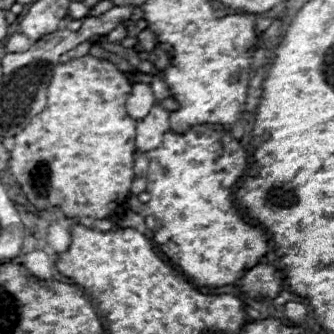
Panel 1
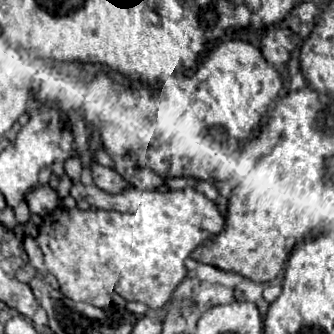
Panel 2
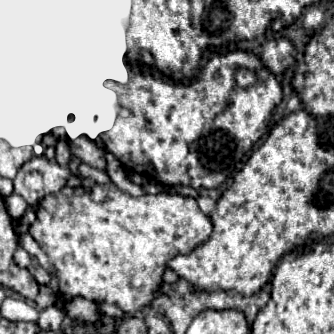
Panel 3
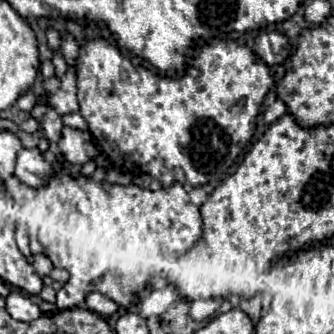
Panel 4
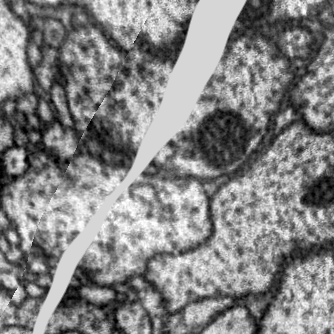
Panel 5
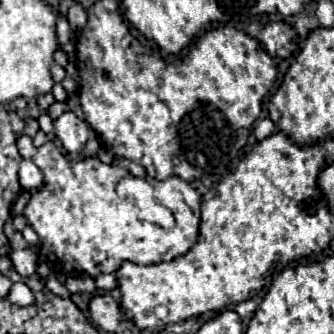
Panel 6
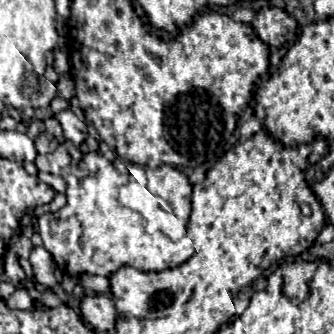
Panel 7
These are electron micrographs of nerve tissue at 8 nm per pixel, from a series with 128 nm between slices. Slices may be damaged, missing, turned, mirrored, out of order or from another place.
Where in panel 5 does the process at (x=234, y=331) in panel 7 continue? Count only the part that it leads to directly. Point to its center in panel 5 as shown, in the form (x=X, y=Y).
(x=235, y=330)

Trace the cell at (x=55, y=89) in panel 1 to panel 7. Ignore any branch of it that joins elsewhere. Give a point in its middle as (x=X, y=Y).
(x=110, y=222)

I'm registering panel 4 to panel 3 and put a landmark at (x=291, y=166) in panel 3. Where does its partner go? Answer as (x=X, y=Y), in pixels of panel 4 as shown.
(x=285, y=165)

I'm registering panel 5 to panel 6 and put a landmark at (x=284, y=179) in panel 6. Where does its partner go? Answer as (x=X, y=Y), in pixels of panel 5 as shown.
(x=293, y=173)

